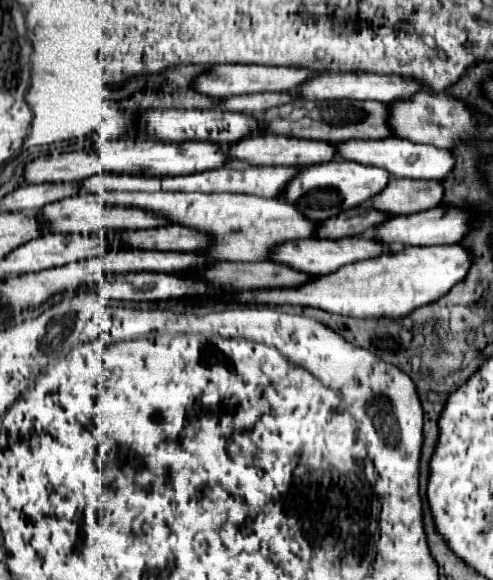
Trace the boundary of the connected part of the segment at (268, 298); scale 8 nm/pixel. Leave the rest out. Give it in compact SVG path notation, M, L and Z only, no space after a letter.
M435 245L435 247L407 247L381 259L367 259L341 267L337 273L313 277L305 287L297 289L271 289L271 291L241 291L223 297L237 303L263 303L263 305L305 305L317 307L329 313L347 317L401 317L415 307L427 305L445 295L455 283L465 279L475 257L459 245Z

